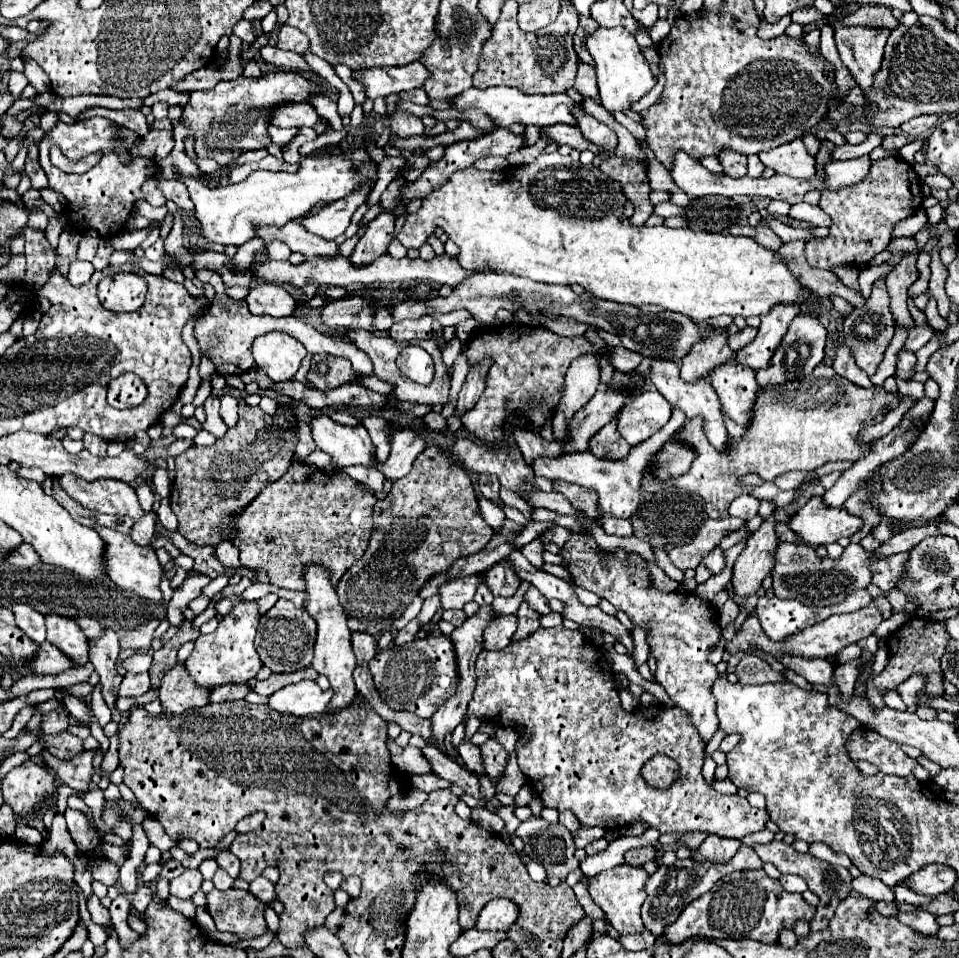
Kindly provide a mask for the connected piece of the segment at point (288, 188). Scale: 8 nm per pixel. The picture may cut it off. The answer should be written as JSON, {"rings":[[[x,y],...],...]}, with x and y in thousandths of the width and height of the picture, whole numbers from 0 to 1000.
{"rings":[[[321,162],[311,170],[309,181],[265,178],[259,187],[229,197],[217,197],[209,185],[192,185],[186,176],[179,178],[186,183],[188,191],[198,195],[198,208],[204,214],[204,229],[209,231],[209,239],[204,237],[198,243],[229,256],[246,258],[261,252],[273,235],[294,237],[304,229],[317,227],[330,216],[340,216],[352,208],[359,208],[377,193],[386,193],[386,197],[390,197],[394,187],[394,170],[369,168],[361,166],[359,162],[342,162],[336,166]]]}

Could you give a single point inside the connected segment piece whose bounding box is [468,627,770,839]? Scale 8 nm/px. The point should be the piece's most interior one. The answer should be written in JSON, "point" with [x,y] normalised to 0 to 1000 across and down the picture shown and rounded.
{"point":[611,785]}

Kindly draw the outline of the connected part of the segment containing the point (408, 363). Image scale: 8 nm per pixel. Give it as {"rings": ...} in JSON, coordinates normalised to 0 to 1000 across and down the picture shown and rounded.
{"rings":[[[423,362],[415,373],[415,383],[419,391],[434,400],[448,400],[453,394],[453,377],[438,362]]]}

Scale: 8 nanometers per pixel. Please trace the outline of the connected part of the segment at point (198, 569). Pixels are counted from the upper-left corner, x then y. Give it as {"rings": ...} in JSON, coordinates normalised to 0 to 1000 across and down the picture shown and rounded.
{"rings":[[[163,548],[163,561],[173,561],[177,563],[190,579],[198,579],[202,584],[202,598],[206,600],[215,600],[219,604],[225,604],[234,598],[240,598],[240,600],[252,600],[252,602],[261,602],[263,606],[267,606],[267,600],[259,594],[234,594],[227,584],[223,581],[223,571],[209,571],[209,569],[202,569],[198,567],[196,563],[192,563],[186,554],[175,554],[171,552],[169,548]]]}

